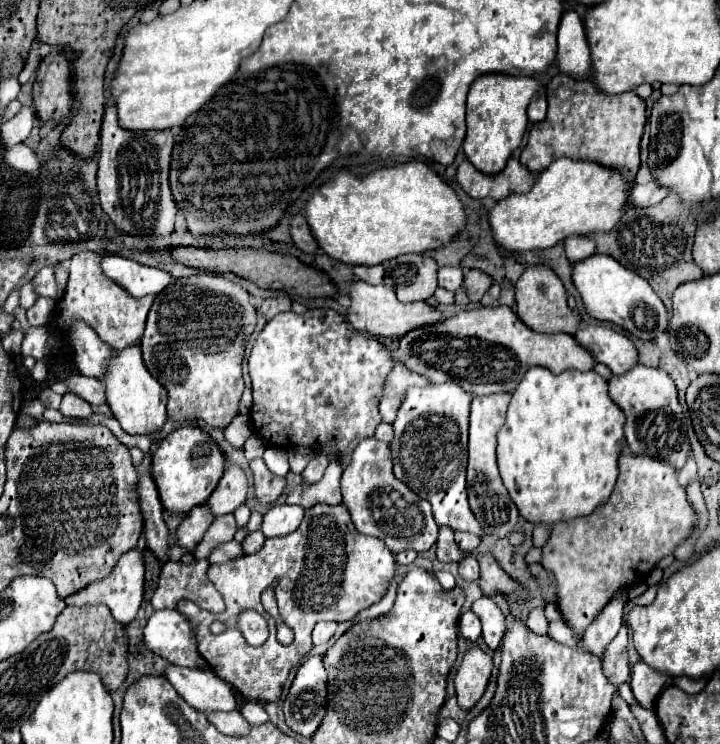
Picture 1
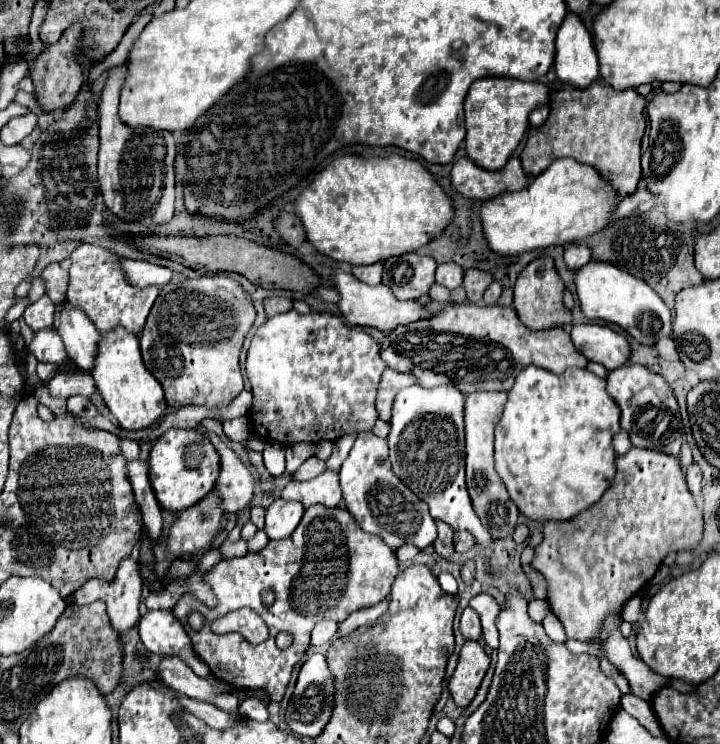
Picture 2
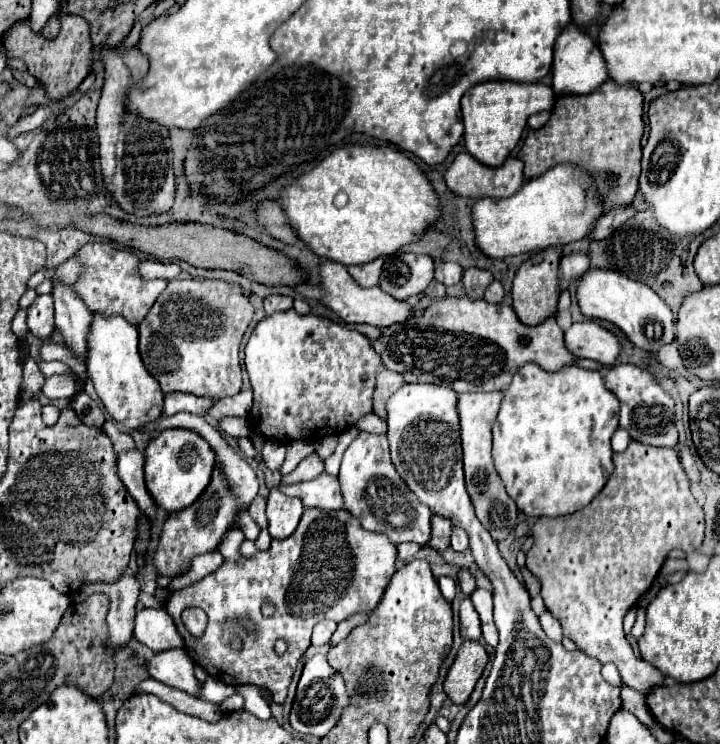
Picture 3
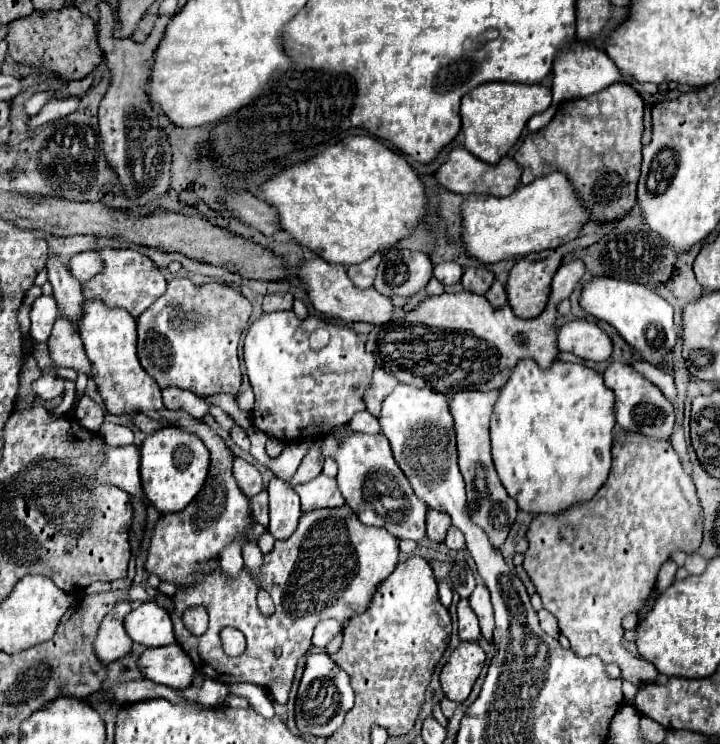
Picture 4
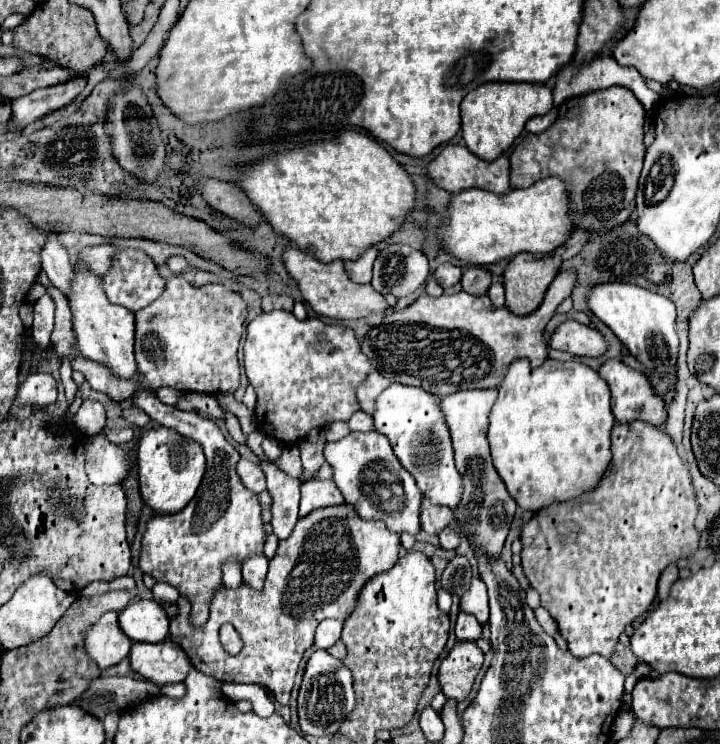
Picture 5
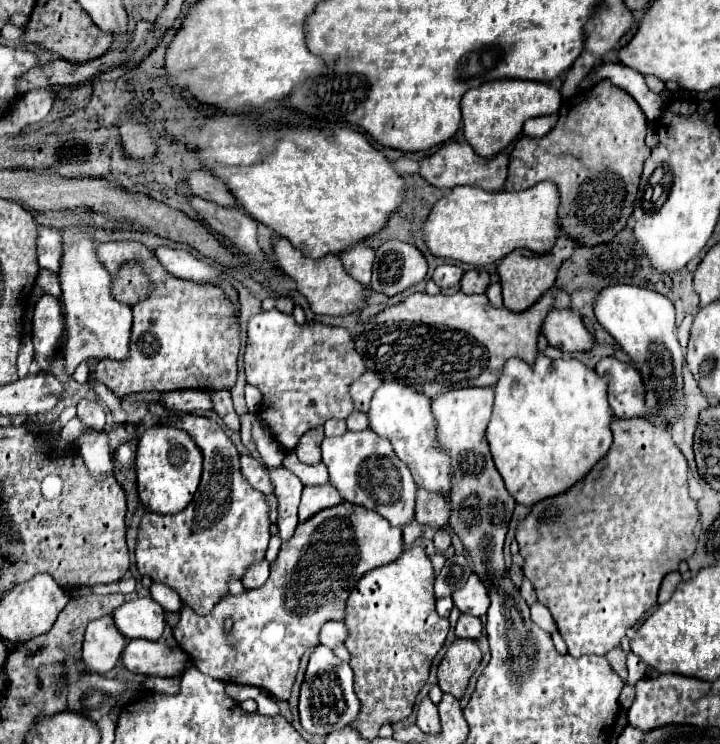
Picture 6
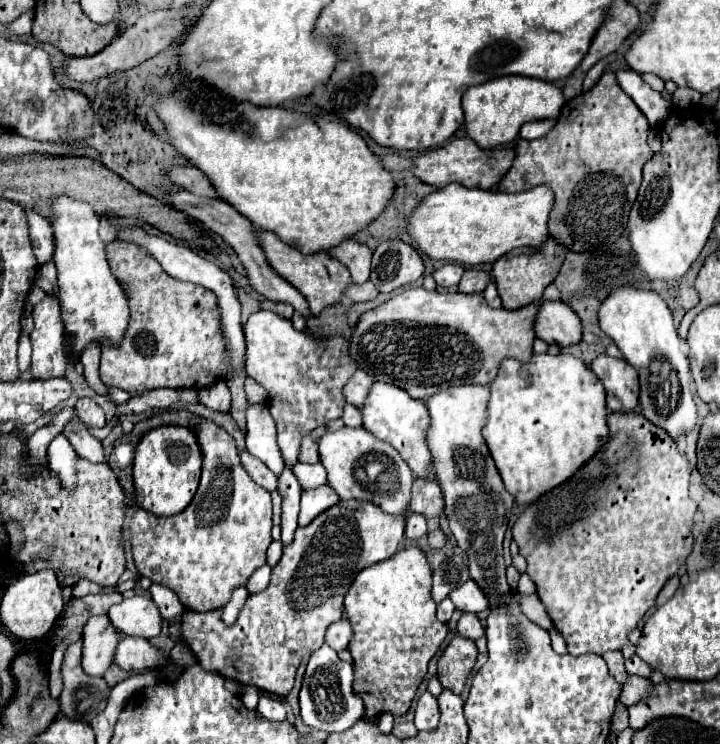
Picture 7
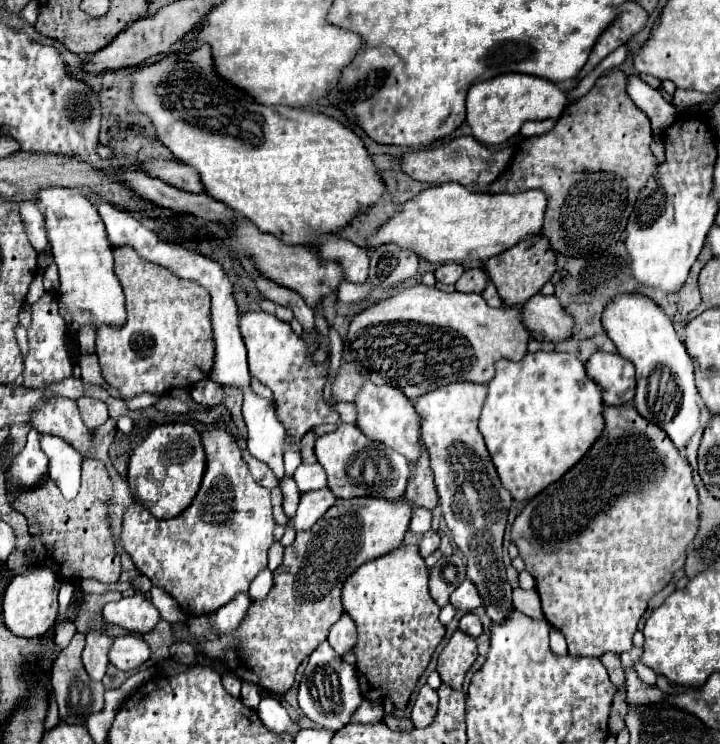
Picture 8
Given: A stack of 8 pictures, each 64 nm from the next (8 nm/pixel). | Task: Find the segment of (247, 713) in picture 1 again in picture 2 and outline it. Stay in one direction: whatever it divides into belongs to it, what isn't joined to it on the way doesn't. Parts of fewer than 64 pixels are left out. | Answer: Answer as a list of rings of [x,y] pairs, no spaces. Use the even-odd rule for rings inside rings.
[[[254,696],[246,698],[240,706],[240,714],[246,716],[246,718],[252,718],[252,720],[258,720],[258,722],[264,722],[268,720],[268,710],[266,710],[266,704]]]

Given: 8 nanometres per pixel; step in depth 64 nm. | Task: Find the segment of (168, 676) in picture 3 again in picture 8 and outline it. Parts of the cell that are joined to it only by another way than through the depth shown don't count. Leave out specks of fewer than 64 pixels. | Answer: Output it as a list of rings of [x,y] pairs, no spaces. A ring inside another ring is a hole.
[[[118,636],[110,646],[108,660],[118,670],[134,670],[150,658],[150,648],[142,638],[136,636]]]

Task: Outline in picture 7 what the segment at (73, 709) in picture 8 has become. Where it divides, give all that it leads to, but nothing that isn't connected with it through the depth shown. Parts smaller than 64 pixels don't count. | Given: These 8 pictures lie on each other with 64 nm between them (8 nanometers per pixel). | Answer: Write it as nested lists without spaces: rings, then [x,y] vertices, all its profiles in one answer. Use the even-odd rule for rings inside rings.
[[[82,640],[68,646],[62,662],[62,694],[58,698],[60,712],[68,720],[90,722],[98,712],[106,708],[106,698],[110,694],[108,684],[102,678],[86,676],[80,666]]]

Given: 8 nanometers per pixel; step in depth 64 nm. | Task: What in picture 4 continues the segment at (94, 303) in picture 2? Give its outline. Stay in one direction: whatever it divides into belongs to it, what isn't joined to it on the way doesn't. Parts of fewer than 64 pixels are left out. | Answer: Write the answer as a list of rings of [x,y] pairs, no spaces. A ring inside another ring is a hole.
[[[102,248],[100,252],[104,252],[104,272],[96,274],[92,280],[82,284],[82,292],[88,298],[100,298],[104,300],[108,306],[118,306],[128,310],[134,318],[138,318],[150,304],[154,304],[154,300],[158,296],[162,296],[166,292],[166,280],[162,276],[162,272],[156,268],[156,264],[136,252],[136,250],[110,250],[110,248]]]

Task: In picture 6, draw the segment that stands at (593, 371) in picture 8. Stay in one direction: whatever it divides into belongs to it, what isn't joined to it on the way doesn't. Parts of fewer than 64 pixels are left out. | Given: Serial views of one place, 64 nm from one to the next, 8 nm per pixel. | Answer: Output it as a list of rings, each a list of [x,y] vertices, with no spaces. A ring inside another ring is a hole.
[[[608,356],[596,364],[596,372],[598,376],[608,378],[608,404],[614,416],[648,416],[648,408],[644,406],[642,376],[632,364]]]

